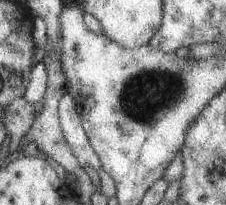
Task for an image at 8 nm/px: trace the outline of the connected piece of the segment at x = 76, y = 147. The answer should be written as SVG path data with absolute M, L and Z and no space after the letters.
M65 93L58 101L59 125L69 146L71 153L76 157L77 165L90 165L97 173L101 171L99 158L95 155L86 133L83 131L79 114L75 109L75 101L71 95Z

